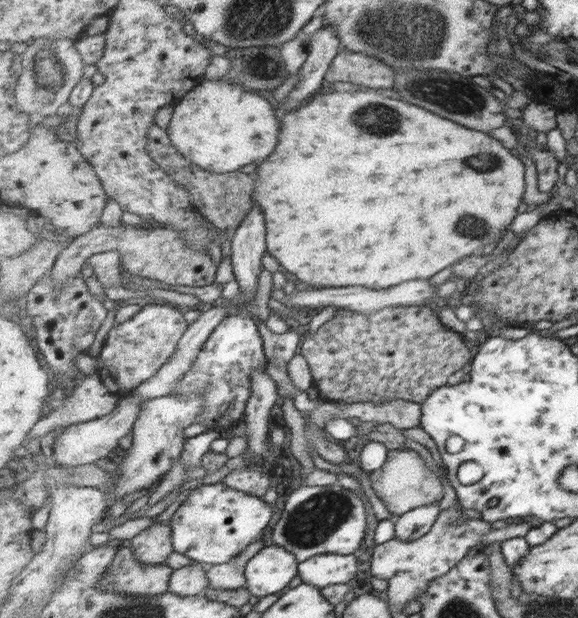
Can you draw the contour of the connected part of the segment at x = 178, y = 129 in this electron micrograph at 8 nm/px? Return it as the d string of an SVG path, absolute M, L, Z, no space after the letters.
M218 79L202 81L173 108L167 133L171 143L190 162L200 168L220 174L240 170L246 164L252 164L272 156L280 144L281 124L276 120L276 103L263 92L245 90L240 84Z

